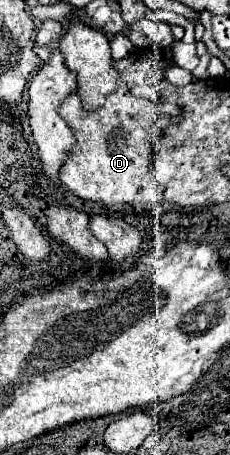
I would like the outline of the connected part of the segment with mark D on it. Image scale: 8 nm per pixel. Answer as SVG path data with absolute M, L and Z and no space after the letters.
M149 45L145 49L135 49L127 59L115 61L115 69L121 73L121 87L107 95L101 109L89 113L81 107L77 93L59 107L59 115L67 121L77 137L77 145L71 149L65 165L61 167L61 183L79 199L101 201L105 205L133 205L133 203L161 203L165 187L159 185L151 171L151 157L147 143L163 137L163 129L173 123L181 113L177 105L155 103L147 99L137 99L127 91L129 83L137 79L149 79L151 85L163 79L161 67L163 53L159 47Z

